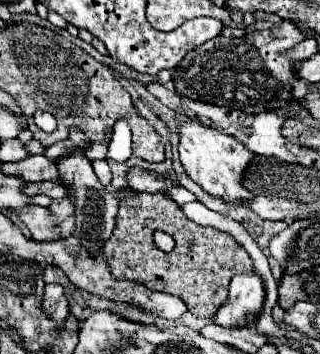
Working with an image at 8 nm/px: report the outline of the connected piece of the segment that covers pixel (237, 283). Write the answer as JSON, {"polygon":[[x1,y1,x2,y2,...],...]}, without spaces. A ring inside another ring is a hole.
{"polygon":[[234,274,230,300,216,312,218,326,238,326,246,314,256,314,264,304,264,280,260,274]]}

